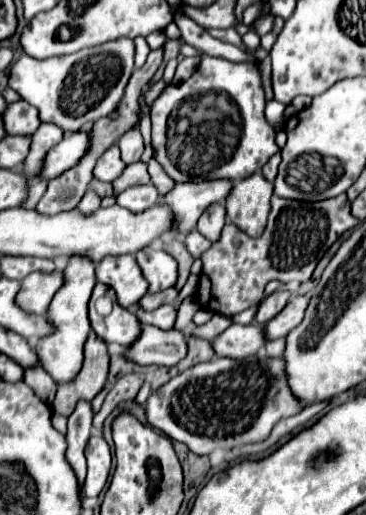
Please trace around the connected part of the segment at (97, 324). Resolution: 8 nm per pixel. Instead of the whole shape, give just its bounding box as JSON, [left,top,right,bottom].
[89,283,139,347]

